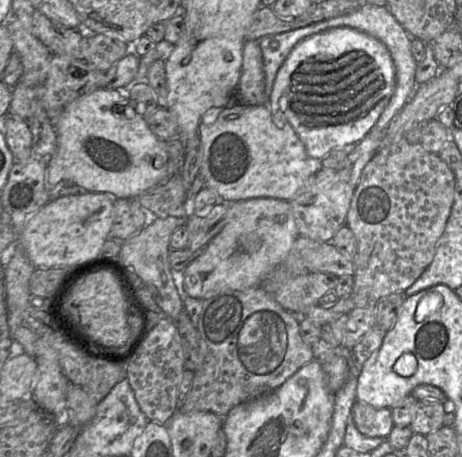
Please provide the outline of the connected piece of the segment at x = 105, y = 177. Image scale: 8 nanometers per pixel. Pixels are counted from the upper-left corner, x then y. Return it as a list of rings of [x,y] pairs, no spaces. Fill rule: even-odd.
[[[98,88],[67,105],[55,125],[57,148],[46,171],[49,192],[60,181],[69,181],[88,192],[137,199],[169,178],[166,141],[151,131],[145,116],[138,114],[129,102],[124,92]]]

